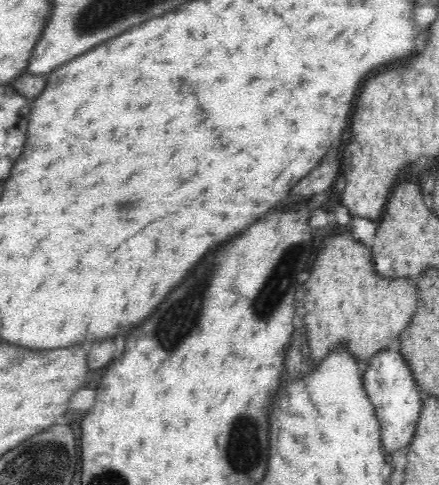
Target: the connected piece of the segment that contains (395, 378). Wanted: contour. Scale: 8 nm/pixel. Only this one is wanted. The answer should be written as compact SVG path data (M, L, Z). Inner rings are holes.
M381 351L362 367L362 380L365 393L374 407L381 430L383 450L392 456L396 451L405 450L413 439L422 407L423 395L417 391L417 384L411 377L404 357L395 351Z

